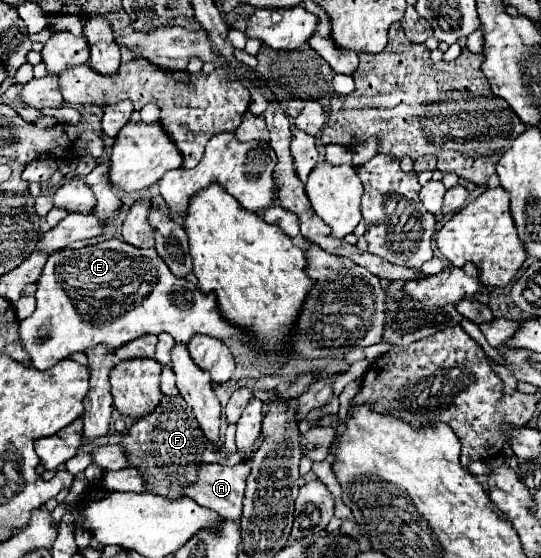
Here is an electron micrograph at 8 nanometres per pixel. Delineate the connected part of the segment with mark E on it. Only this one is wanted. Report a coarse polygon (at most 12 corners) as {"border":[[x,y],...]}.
{"border":[[119,239],[53,253],[33,367],[169,333],[253,345],[213,293]]}

